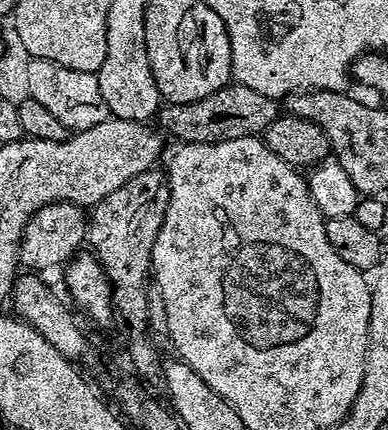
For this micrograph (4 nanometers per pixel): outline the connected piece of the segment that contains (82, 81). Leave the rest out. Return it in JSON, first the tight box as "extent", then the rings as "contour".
{"extent":[23,58,109,133],"contour":[[[28,58],[26,62],[27,72],[23,75],[24,81],[27,82],[26,94],[33,101],[39,102],[44,109],[49,109],[49,113],[53,113],[53,117],[57,117],[57,121],[61,121],[61,125],[65,125],[68,132],[74,133],[84,131],[85,129],[93,129],[93,125],[101,125],[108,119],[109,112],[105,105],[105,97],[101,97],[101,85],[99,84],[99,76],[96,72],[69,69],[44,59]]]}

